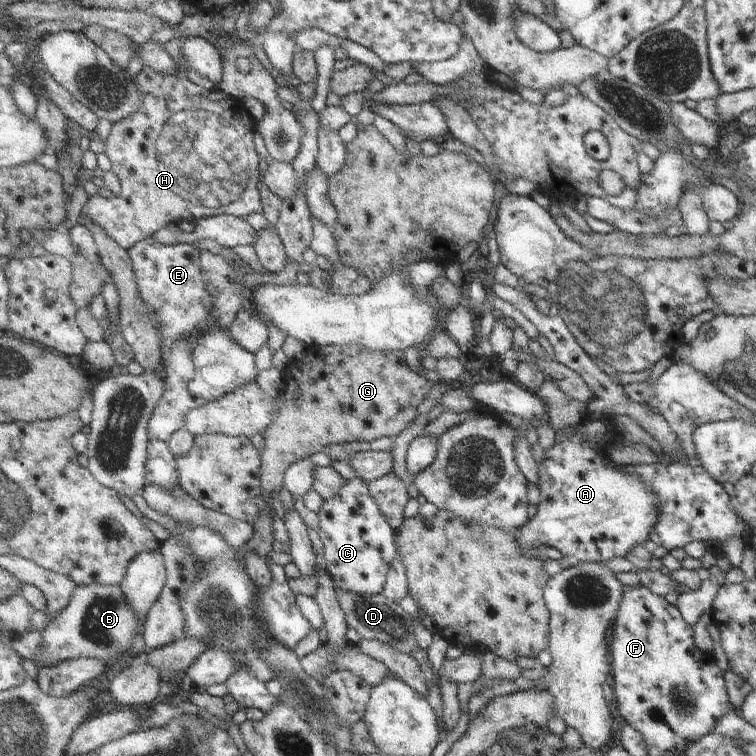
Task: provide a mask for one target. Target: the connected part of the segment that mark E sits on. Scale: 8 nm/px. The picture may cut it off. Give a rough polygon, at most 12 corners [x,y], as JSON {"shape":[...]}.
{"shape":[[196,244],[129,248],[161,324],[168,441],[191,410],[257,382],[255,354],[209,322]]}

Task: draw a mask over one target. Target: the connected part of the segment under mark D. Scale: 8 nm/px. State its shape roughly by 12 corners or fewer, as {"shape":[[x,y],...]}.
{"shape":[[335,586],[350,627],[407,653],[419,649],[411,615],[383,594]]}

